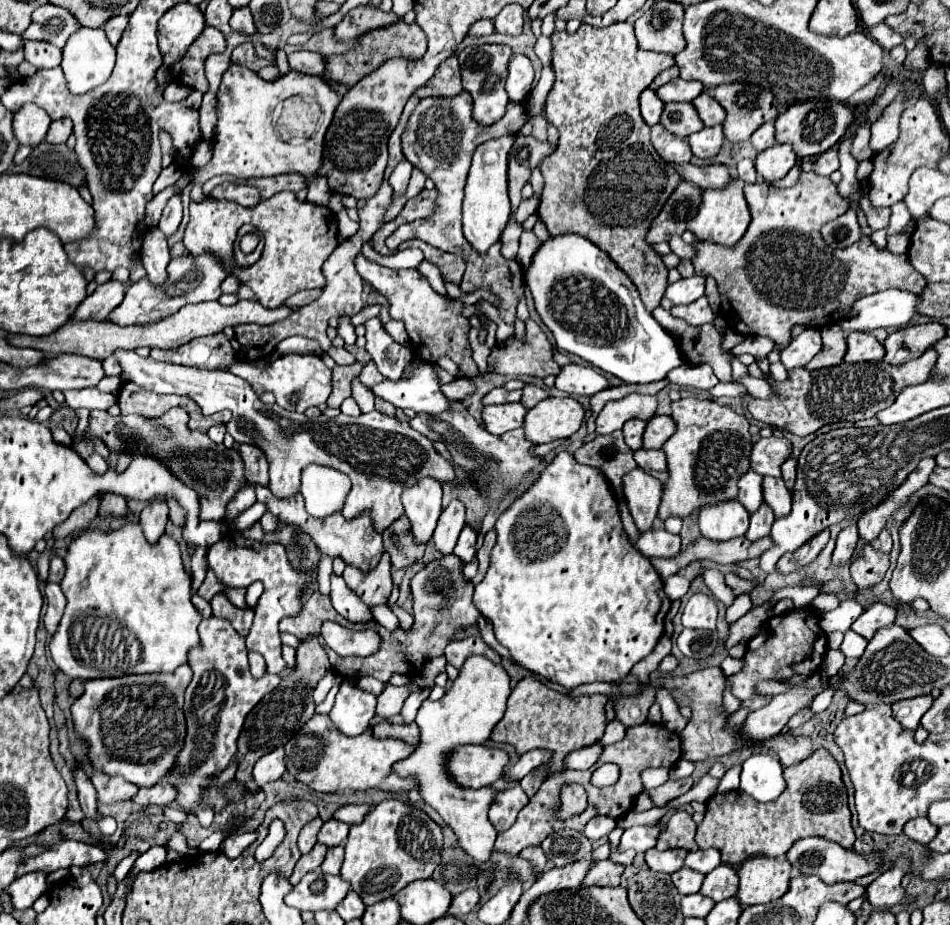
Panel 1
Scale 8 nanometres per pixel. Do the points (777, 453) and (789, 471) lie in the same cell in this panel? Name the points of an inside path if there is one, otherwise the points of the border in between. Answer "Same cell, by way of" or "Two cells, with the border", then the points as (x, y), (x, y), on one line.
Two cells, with the border (782, 477), (781, 466), (791, 457)

